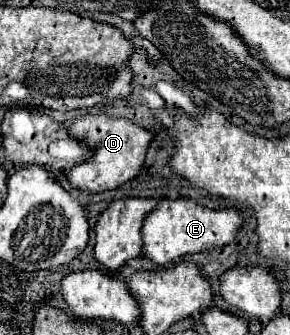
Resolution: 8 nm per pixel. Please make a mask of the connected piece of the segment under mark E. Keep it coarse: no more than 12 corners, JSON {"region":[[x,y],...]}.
{"region":[[163,198],[145,216],[143,256],[171,264],[233,242],[243,218]]}

